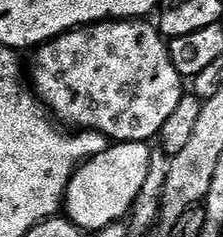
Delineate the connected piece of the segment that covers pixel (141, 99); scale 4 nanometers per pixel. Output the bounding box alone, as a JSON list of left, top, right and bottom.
[30,20,186,143]

